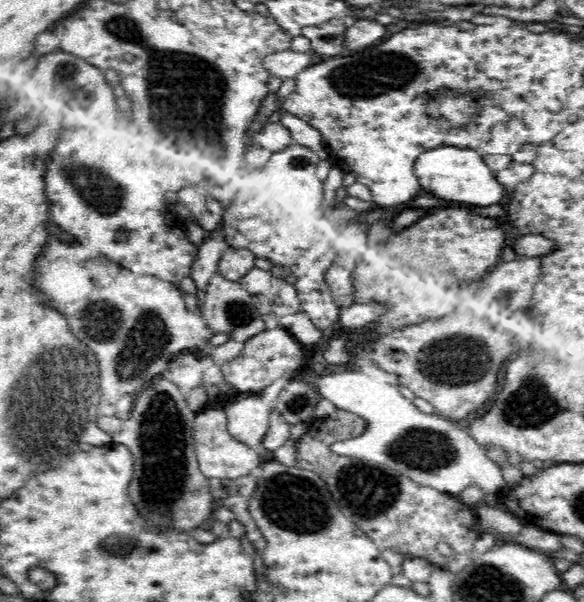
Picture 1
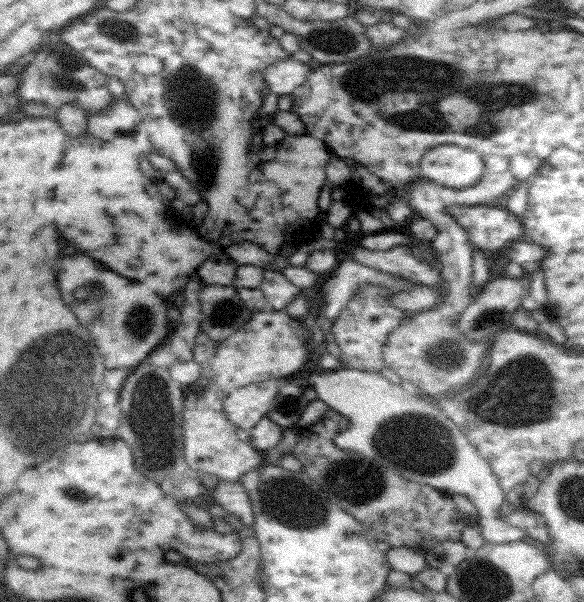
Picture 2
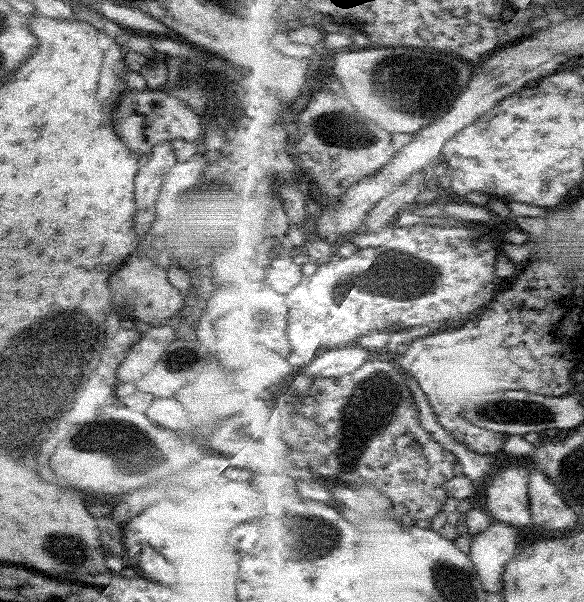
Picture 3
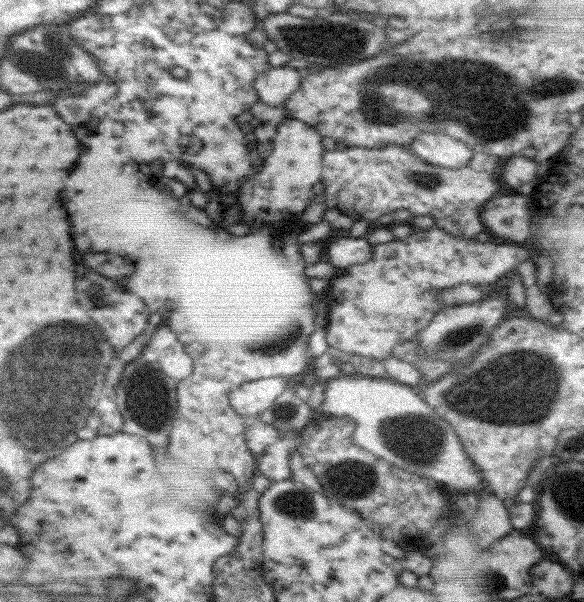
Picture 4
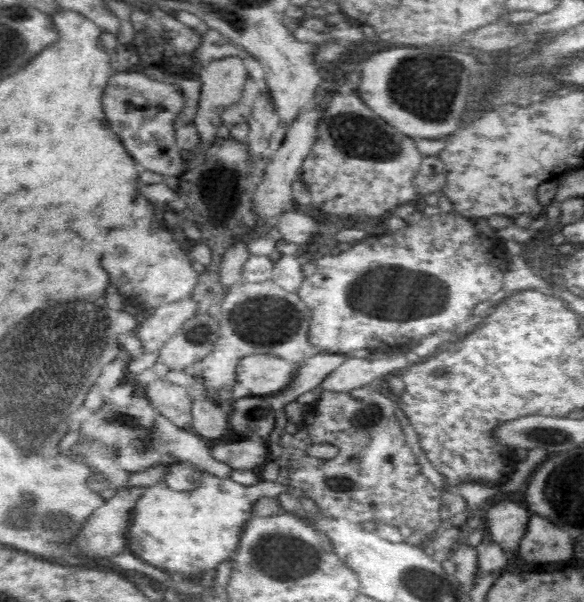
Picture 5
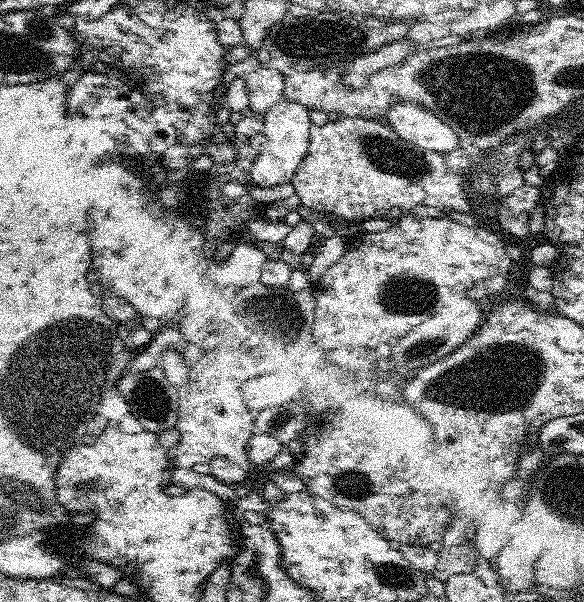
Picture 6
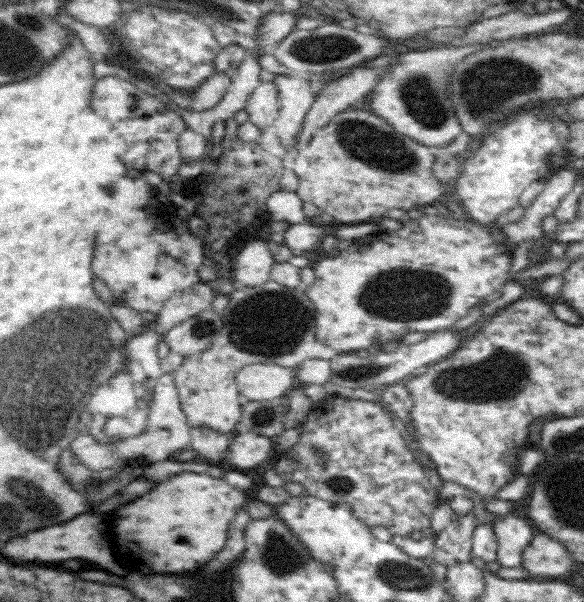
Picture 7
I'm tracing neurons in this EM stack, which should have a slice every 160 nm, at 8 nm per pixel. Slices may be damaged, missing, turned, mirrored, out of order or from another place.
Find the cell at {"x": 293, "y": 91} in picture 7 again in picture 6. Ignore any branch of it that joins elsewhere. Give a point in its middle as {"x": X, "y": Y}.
{"x": 288, "y": 127}

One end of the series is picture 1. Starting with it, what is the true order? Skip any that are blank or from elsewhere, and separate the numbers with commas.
1, 2, 4, 6, 7, 5, 3

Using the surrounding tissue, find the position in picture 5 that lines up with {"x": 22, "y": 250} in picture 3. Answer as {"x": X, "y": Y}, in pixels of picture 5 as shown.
{"x": 29, "y": 232}

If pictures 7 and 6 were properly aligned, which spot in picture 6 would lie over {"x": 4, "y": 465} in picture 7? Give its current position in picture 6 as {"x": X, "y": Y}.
{"x": 10, "y": 469}

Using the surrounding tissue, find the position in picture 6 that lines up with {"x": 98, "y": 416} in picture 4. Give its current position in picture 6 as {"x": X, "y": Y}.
{"x": 104, "y": 420}

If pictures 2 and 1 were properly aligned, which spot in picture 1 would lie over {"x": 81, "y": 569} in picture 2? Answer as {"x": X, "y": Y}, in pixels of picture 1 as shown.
{"x": 88, "y": 572}

